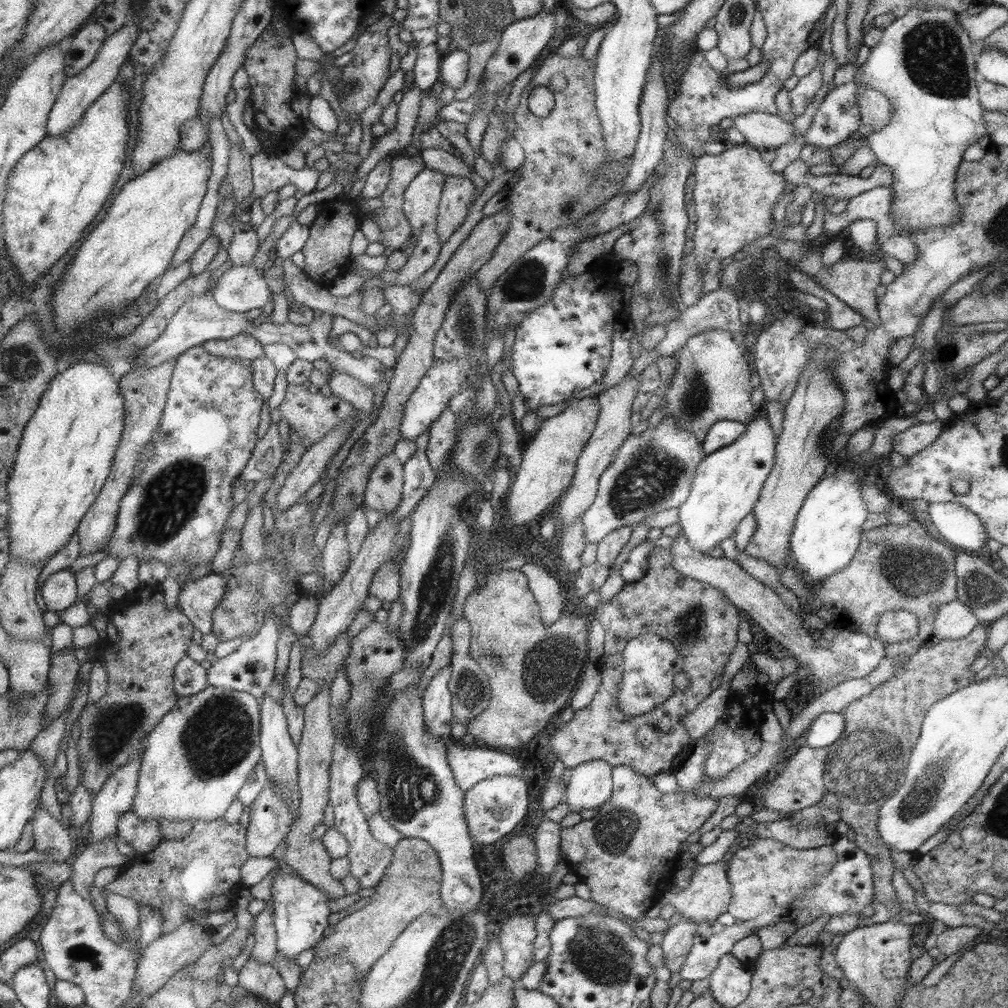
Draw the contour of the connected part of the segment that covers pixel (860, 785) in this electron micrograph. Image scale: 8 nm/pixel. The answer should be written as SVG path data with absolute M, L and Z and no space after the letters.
M979 621L967 636L957 640L940 639L933 646L919 647L901 671L842 710L845 727L837 740L827 747L822 776L825 791L835 795L839 802L840 821L855 831L853 843L869 857L874 897L890 913L889 920L898 914L895 906L900 900L892 885L890 850L881 843L876 832L879 808L897 791L929 707L973 679L975 672L971 665L983 652L988 624Z

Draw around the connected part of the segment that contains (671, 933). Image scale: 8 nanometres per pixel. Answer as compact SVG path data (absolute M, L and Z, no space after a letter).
M680 919L676 924L671 925L665 929L663 939L661 940L661 958L663 958L663 966L675 974L675 980L677 980L677 972L681 969L691 945L693 945L693 933L695 933L695 927L697 923L691 922L691 920Z

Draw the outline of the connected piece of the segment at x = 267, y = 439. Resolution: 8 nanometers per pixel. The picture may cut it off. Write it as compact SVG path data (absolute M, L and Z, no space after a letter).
M269 424L264 436L256 441L251 457L238 476L241 484L255 482L273 476L281 464L282 452L277 424Z

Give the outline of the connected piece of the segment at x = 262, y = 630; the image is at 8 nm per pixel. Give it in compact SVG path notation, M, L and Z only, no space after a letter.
M265 611L263 623L261 623L257 635L253 635L253 638L241 642L233 654L211 662L210 667L206 670L206 686L247 692L256 699L267 694L274 675L278 636L278 628L275 626L273 613Z

